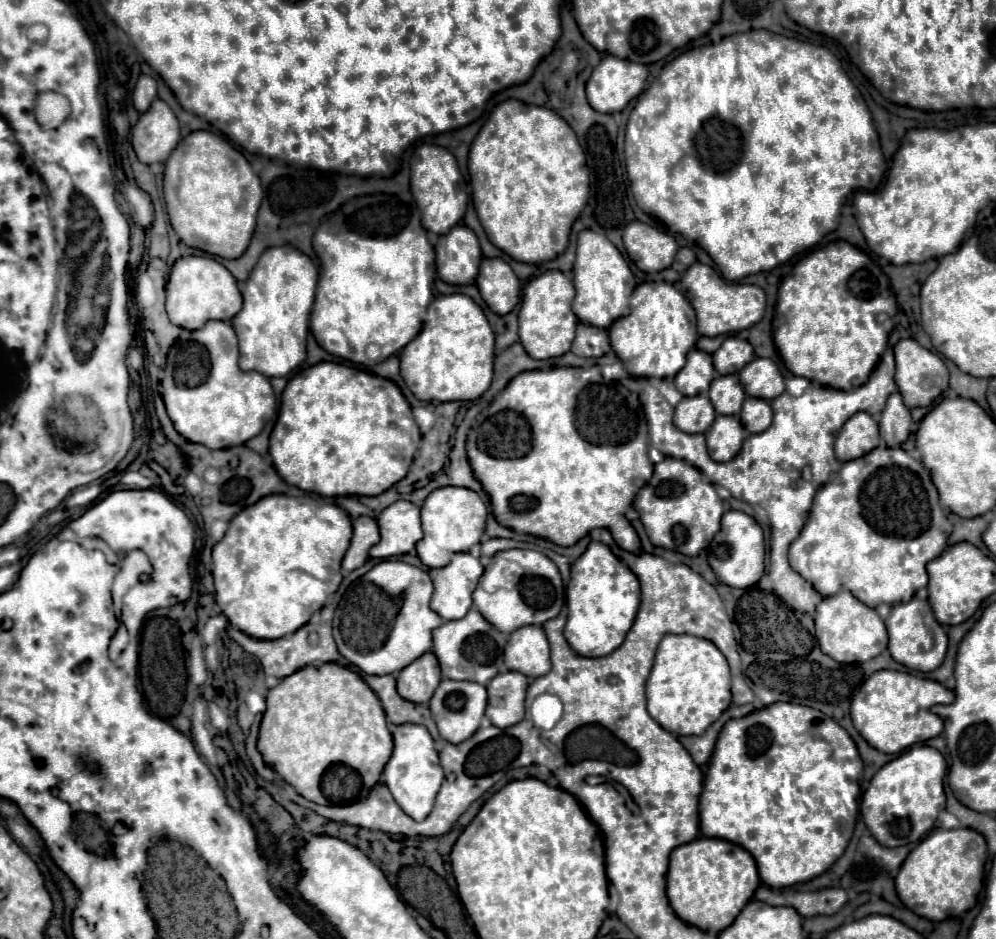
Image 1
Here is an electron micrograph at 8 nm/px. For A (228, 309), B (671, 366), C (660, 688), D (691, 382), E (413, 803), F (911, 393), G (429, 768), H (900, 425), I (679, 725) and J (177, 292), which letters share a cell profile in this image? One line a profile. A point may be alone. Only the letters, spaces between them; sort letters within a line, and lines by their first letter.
A J
B
C I
D
E G
F
H

